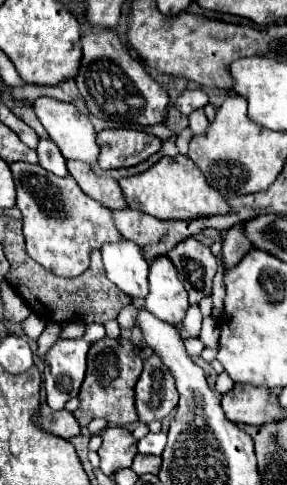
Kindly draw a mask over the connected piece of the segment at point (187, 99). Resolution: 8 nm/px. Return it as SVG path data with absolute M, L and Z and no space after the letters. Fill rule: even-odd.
M185 89L177 101L175 101L175 107L183 113L183 115L191 115L195 109L201 109L205 107L209 101L209 97L201 91L201 89Z

